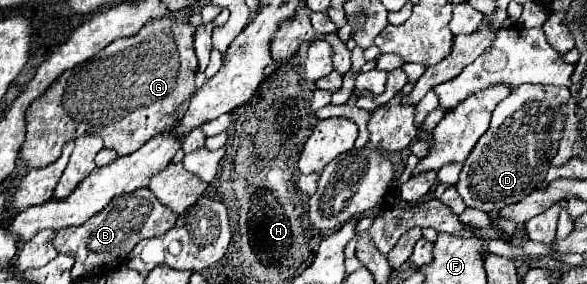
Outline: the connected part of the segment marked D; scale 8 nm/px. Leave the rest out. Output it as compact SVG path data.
M520 85L510 97L498 103L490 129L462 163L456 191L466 207L494 211L538 189L550 169L550 157L554 157L558 141L562 139L562 125L566 121L566 117L562 117L564 103L566 87L552 85Z

